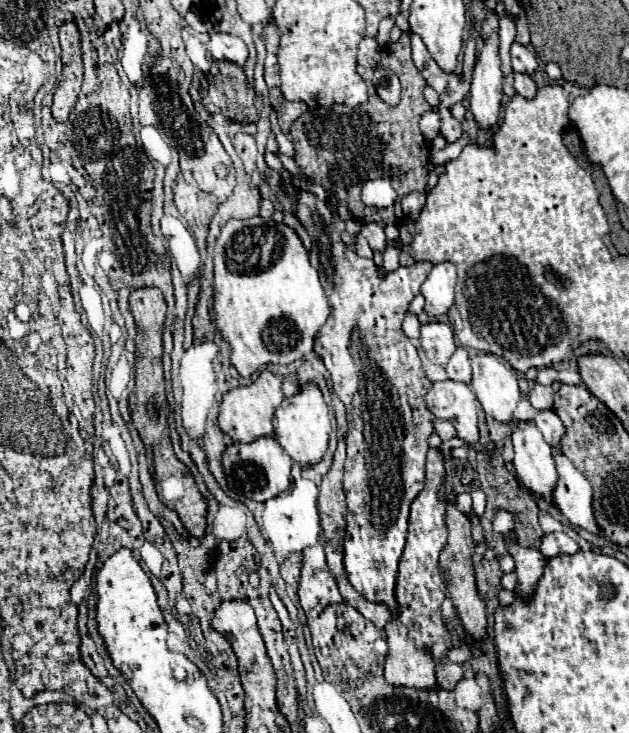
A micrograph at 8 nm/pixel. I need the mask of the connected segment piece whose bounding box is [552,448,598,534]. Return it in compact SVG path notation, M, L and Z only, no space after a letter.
M552 448L552 458L558 470L558 482L552 490L554 506L570 520L572 526L598 534L592 512L592 486L588 478L560 452Z

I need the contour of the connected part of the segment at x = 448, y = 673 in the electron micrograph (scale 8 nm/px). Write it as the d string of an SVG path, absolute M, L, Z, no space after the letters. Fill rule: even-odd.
M440 663L436 667L435 676L440 688L444 690L454 690L454 686L458 684L458 680L463 678L464 671L461 665L457 663Z

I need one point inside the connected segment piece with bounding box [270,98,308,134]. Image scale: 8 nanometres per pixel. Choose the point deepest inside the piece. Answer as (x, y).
(287, 112)

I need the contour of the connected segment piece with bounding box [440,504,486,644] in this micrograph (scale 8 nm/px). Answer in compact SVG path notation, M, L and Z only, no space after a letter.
M448 504L446 508L446 526L448 526L448 542L444 550L440 552L440 570L444 576L444 582L448 586L450 598L454 602L454 608L458 612L458 618L466 632L472 636L476 644L482 642L486 636L486 606L484 600L476 592L476 582L474 582L474 568L472 568L472 552L474 552L474 542L470 536L470 518L462 514L454 504Z

